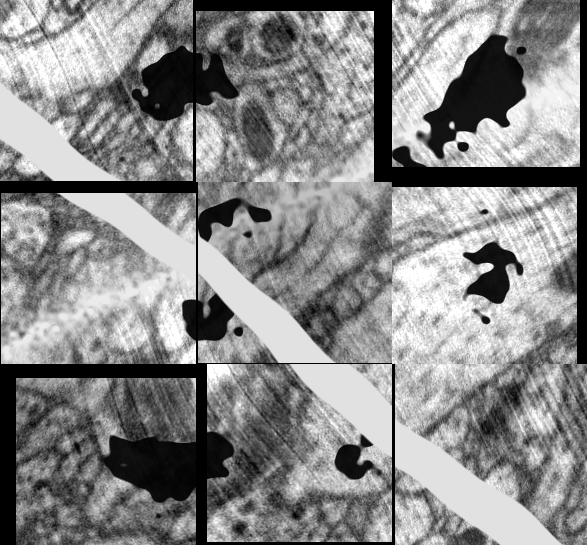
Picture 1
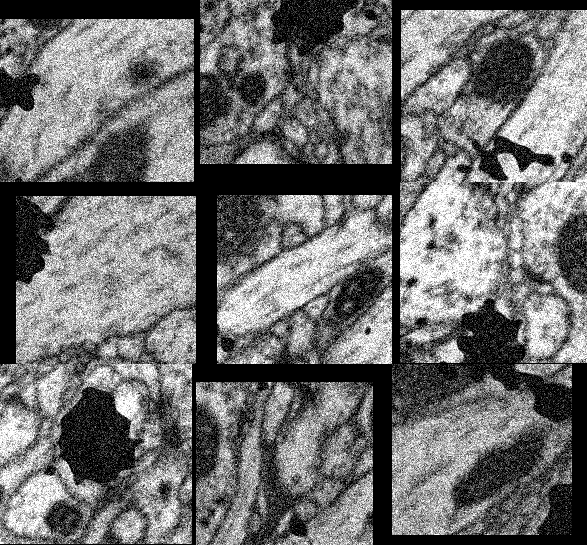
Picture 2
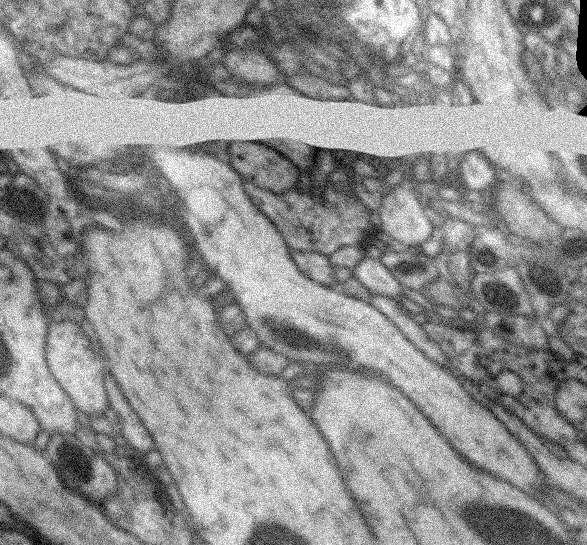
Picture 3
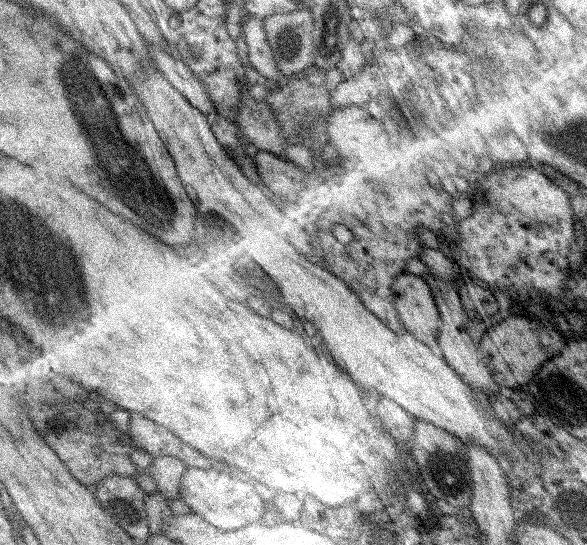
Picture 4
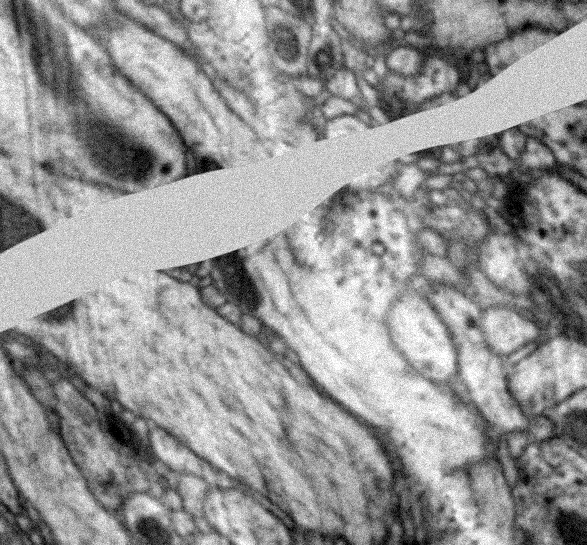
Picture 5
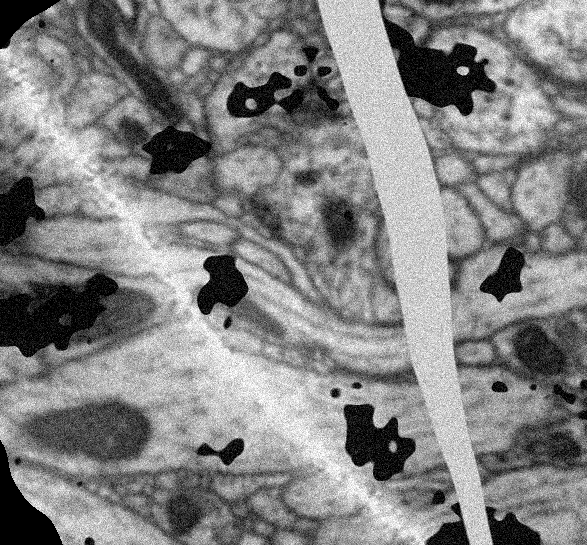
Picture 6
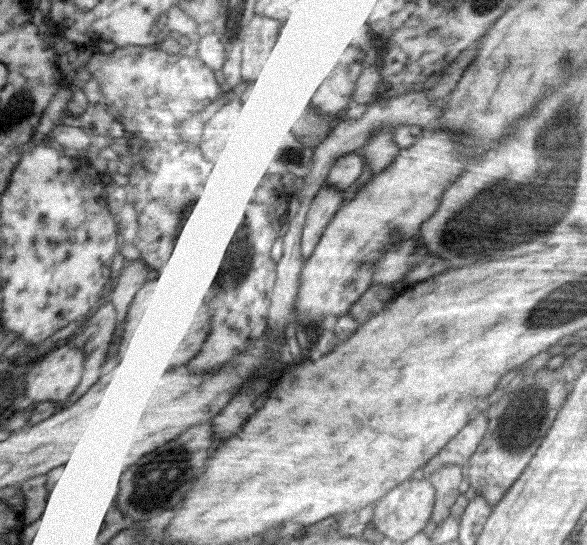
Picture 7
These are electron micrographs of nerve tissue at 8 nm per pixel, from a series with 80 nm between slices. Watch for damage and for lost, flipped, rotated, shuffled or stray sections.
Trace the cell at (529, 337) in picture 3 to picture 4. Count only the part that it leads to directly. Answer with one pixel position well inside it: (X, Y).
(259, 53)

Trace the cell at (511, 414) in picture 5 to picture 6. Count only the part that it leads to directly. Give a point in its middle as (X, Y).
(496, 225)

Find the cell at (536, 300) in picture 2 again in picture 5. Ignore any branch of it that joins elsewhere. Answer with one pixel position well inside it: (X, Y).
(415, 328)

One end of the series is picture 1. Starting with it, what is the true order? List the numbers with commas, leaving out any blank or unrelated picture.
1, 3, 5, 4, 6, 7, 2

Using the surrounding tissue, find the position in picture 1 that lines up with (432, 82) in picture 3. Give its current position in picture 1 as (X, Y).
(114, 125)

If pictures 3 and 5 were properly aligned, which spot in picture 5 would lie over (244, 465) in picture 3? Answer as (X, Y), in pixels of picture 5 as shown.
(120, 318)

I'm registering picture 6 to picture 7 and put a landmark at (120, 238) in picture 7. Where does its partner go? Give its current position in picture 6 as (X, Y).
(442, 132)

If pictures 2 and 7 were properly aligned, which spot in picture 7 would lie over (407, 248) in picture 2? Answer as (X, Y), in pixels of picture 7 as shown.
(12, 242)

